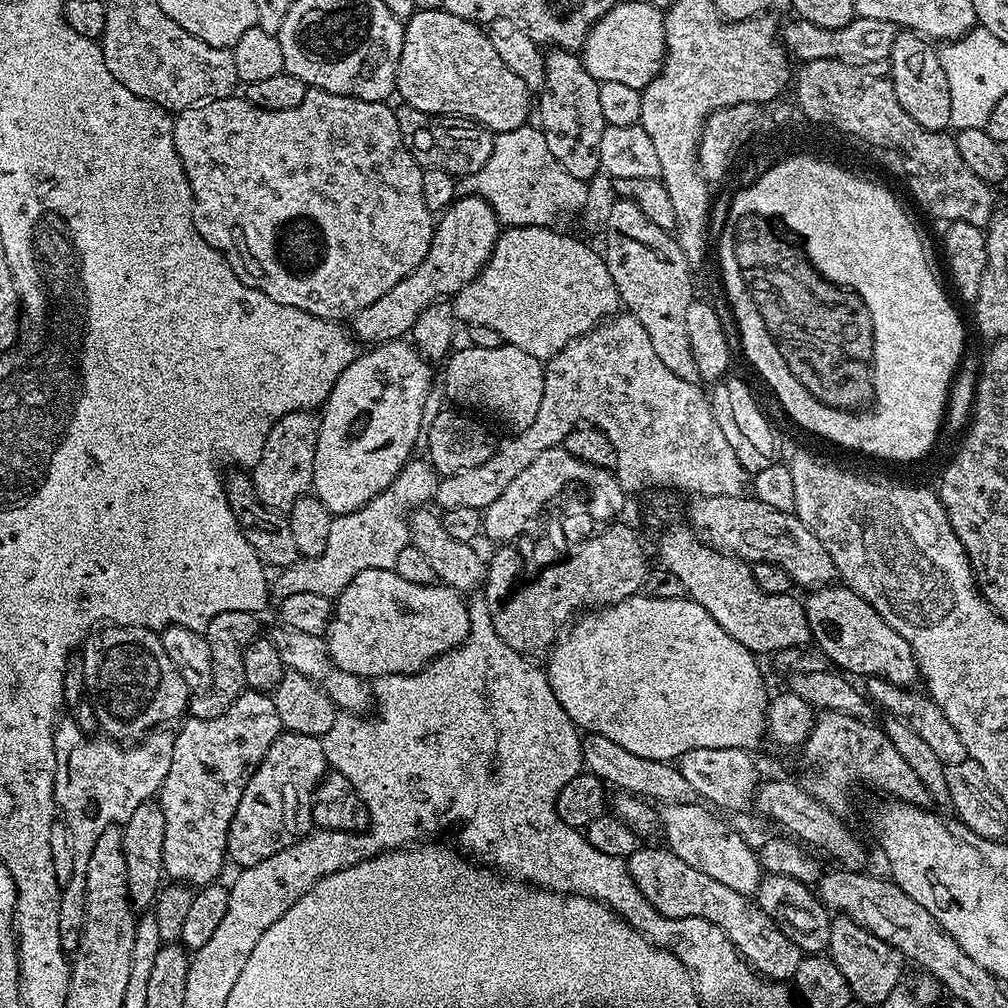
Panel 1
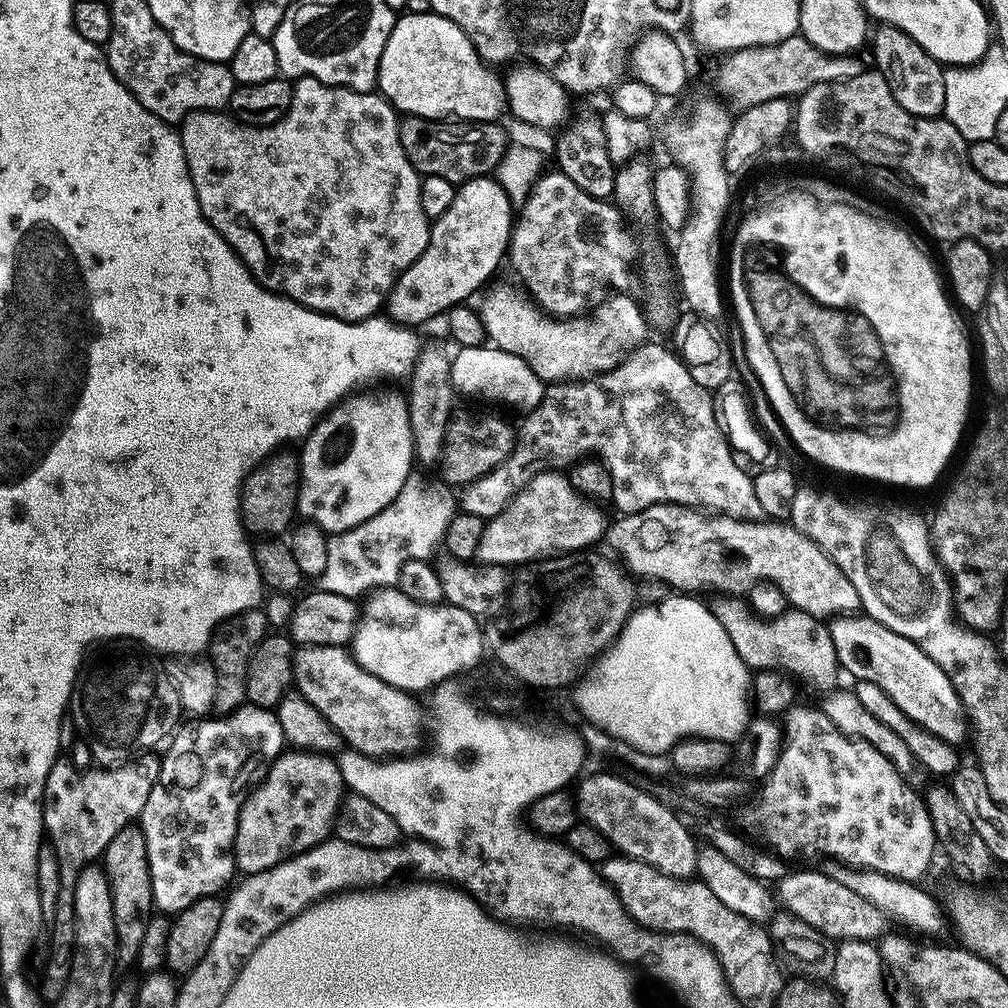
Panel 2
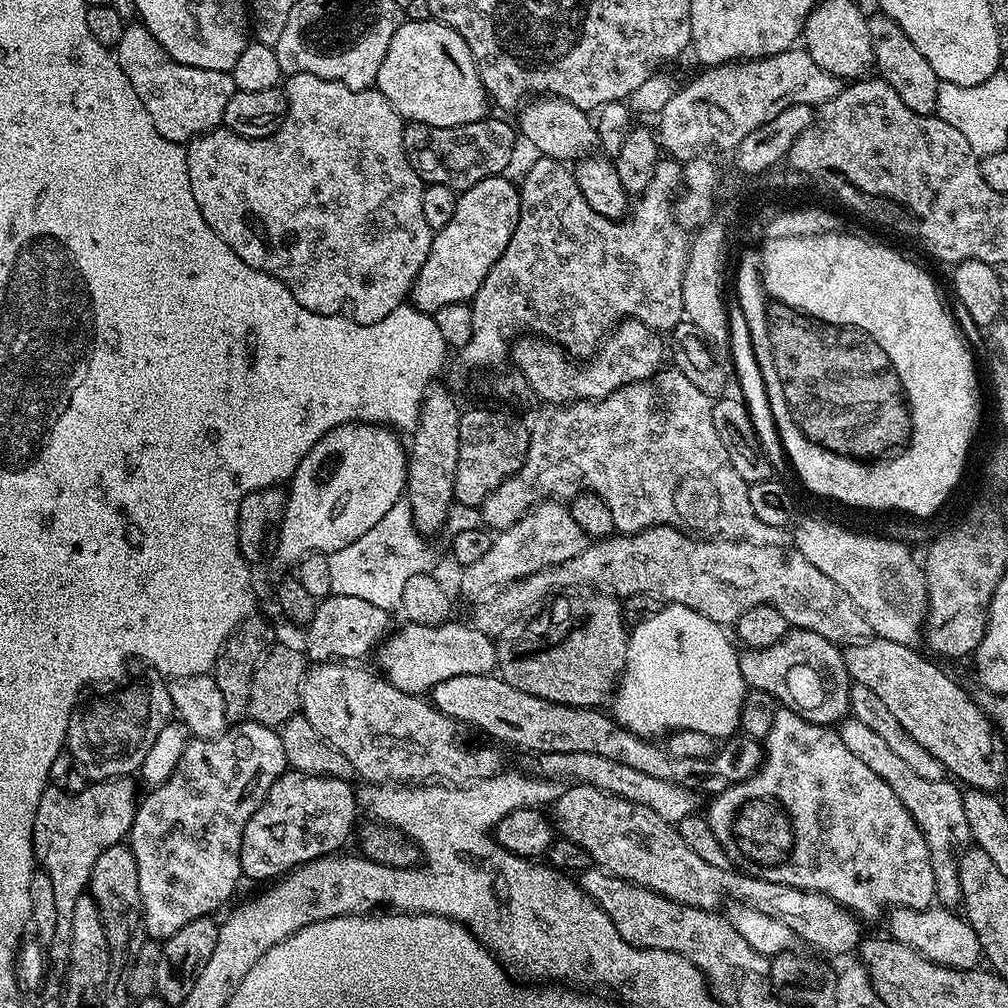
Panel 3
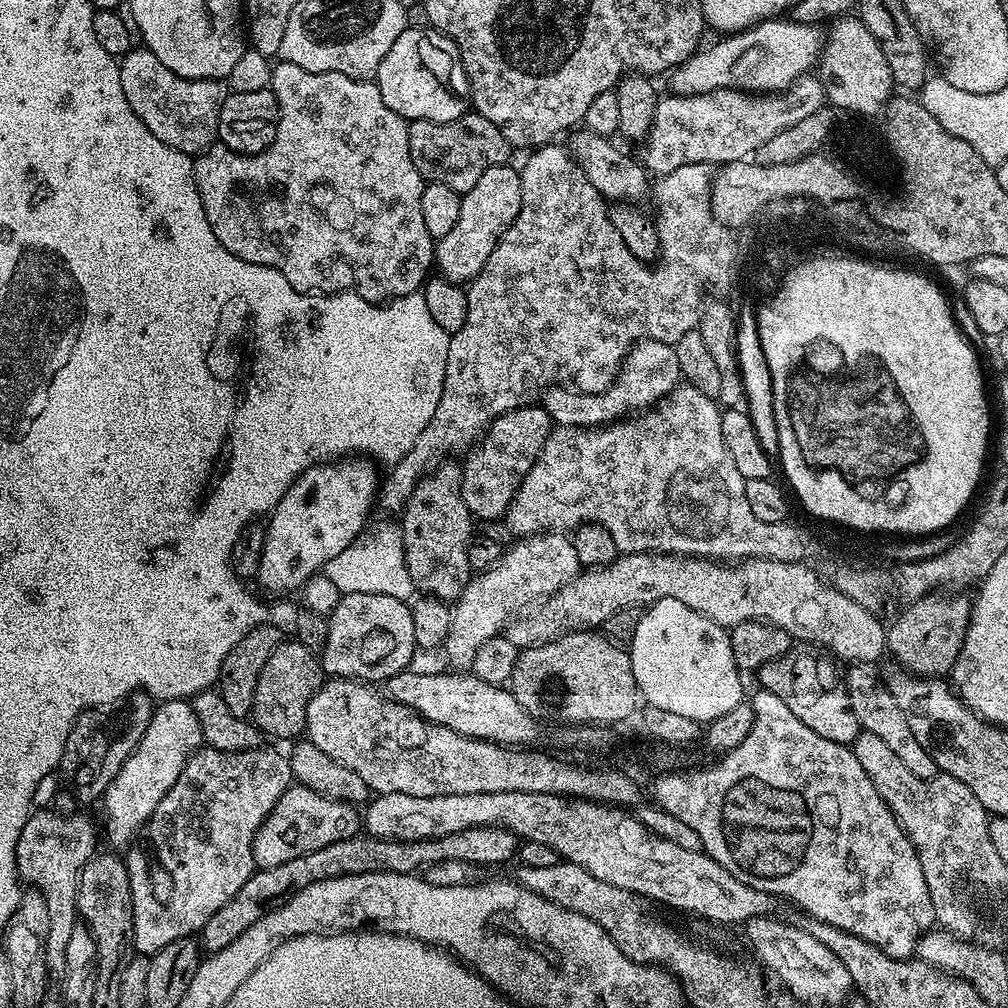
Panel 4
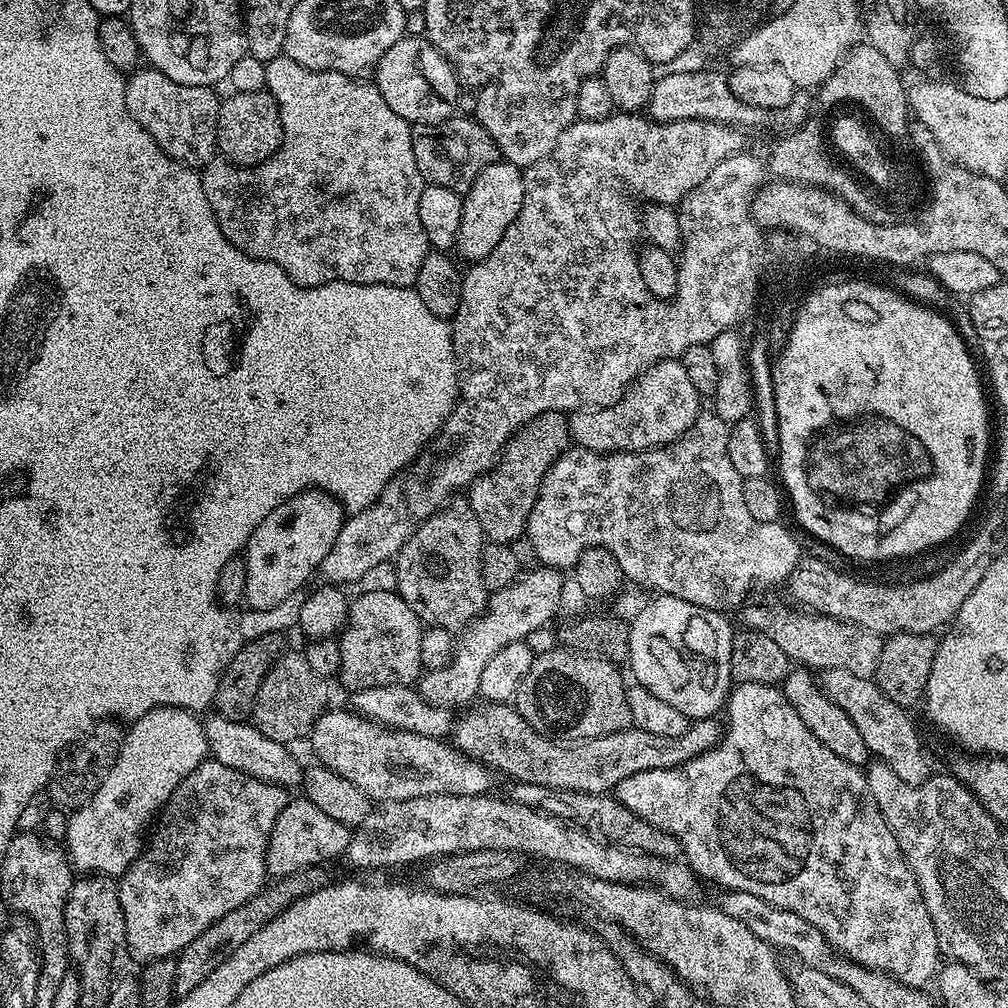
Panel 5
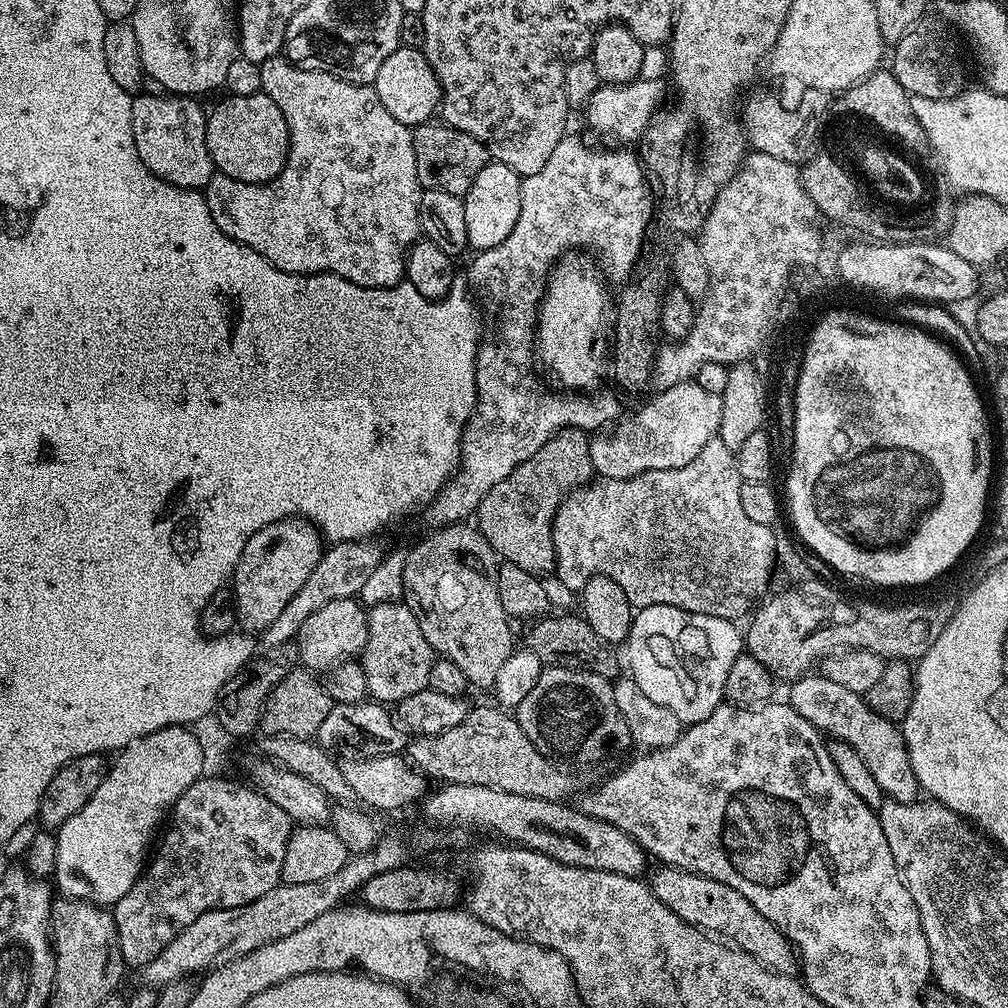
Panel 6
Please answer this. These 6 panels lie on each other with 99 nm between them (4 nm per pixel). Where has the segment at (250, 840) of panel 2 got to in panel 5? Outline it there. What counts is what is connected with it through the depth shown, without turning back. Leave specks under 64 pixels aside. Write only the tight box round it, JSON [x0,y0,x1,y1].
[266,798,352,878]

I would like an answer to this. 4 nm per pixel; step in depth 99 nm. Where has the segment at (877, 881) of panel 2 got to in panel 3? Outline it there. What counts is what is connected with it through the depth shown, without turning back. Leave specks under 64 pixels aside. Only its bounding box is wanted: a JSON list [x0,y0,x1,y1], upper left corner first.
[887,906,982,970]

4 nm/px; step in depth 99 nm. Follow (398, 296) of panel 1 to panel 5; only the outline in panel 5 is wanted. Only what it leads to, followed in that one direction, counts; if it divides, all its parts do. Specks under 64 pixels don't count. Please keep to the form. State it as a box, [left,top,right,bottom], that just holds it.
[455,164,524,262]

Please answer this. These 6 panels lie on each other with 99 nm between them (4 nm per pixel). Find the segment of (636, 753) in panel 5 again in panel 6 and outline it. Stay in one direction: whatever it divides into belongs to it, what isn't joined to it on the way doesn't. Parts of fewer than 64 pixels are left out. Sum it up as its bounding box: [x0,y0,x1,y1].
[406,706,579,802]

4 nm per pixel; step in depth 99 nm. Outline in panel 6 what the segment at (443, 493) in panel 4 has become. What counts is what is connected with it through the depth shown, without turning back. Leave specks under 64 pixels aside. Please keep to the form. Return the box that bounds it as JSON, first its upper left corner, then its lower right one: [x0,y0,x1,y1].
[402,523,514,689]

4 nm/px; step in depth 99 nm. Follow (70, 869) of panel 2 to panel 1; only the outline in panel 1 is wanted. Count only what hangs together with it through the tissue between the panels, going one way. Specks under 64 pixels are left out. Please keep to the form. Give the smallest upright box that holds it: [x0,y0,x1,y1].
[53,719,175,953]

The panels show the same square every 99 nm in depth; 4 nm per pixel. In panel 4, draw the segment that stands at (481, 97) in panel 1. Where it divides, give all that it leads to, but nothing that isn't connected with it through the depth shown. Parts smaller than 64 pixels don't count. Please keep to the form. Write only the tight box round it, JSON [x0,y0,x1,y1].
[374,26,470,122]

